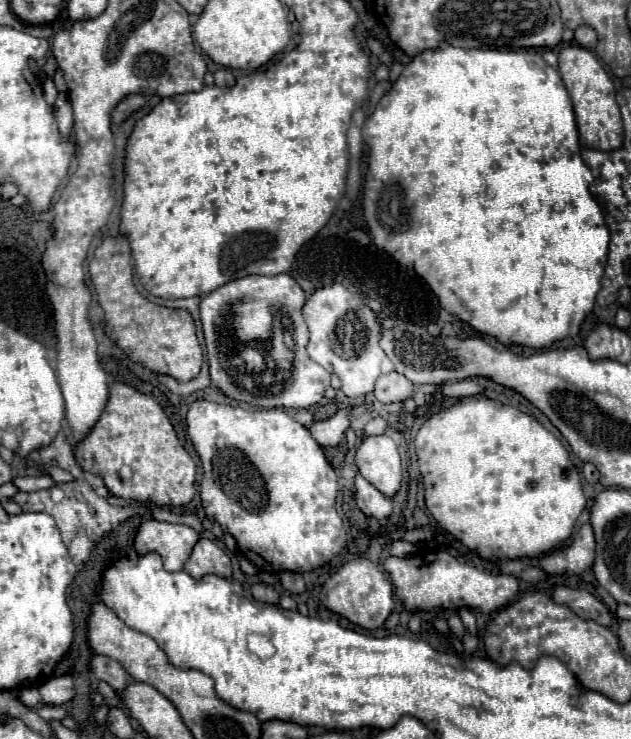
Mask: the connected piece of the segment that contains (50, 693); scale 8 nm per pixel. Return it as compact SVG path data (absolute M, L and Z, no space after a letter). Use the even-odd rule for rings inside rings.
M69 674L59 676L59 678L51 678L47 680L43 686L39 686L44 703L64 703L73 698L73 678Z

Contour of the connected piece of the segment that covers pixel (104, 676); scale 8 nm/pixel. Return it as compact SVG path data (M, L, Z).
M95 656L91 662L91 668L99 680L109 682L119 694L125 690L125 686L129 686L133 682L129 672L121 664L107 656Z

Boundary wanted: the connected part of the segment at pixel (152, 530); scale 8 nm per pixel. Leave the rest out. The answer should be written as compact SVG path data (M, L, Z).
M149 520L139 528L133 546L139 556L157 552L163 558L163 566L167 572L179 572L183 570L183 564L197 540L199 534L185 524Z

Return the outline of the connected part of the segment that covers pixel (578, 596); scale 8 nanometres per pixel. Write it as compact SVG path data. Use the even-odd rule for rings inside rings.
M557 586L553 592L553 600L557 604L569 606L577 616L581 616L585 620L593 620L601 626L611 626L611 620L613 620L611 612L607 610L607 606L597 596L589 594L587 590Z

